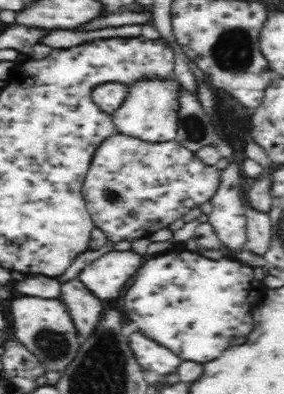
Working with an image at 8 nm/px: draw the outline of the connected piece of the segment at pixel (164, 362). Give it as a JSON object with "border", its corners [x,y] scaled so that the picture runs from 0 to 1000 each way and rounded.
{"border":[[[465,838],[454,855],[461,886],[507,939],[535,939],[563,957],[627,944],[641,914],[613,904],[613,893],[570,883],[563,873],[542,873],[535,863],[514,863],[514,853],[465,848]]]}

